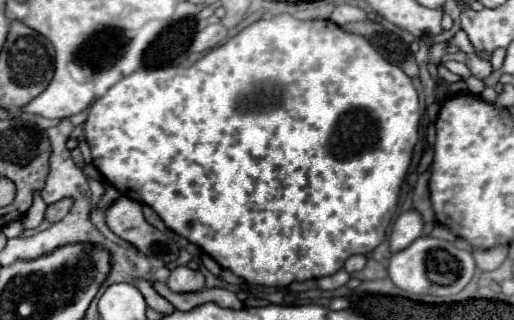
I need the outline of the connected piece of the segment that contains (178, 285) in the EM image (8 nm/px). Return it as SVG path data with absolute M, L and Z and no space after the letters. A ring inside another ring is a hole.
M179 266L171 272L167 286L173 292L197 292L197 290L205 288L205 276L199 270Z

